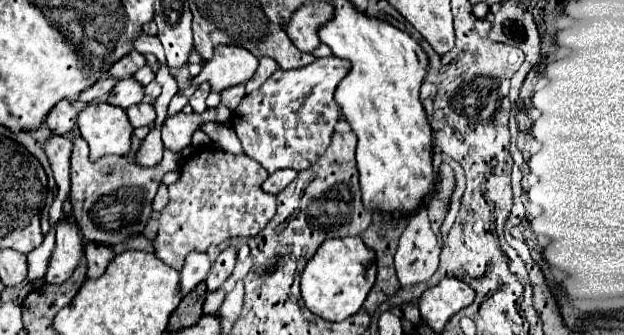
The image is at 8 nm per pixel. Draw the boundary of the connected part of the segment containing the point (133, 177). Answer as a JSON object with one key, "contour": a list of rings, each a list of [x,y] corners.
{"contour":[[[82,136],[74,138],[72,158],[70,158],[70,198],[72,198],[72,216],[78,220],[82,234],[98,244],[122,244],[142,232],[150,220],[152,200],[156,196],[162,176],[170,170],[178,170],[182,162],[180,154],[170,150],[164,152],[164,160],[158,166],[142,168],[134,162],[126,162],[122,156],[102,156],[100,160],[88,158],[88,144]]]}

